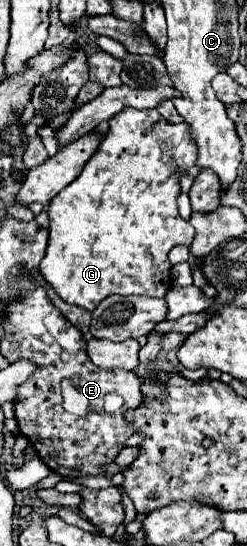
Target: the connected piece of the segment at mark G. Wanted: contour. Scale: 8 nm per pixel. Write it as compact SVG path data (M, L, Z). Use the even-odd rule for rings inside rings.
M123 110L121 114L115 114L109 120L109 132L105 134L105 138L101 140L97 152L89 158L89 162L85 164L81 176L73 182L73 186L63 188L49 206L49 244L47 244L47 254L39 264L39 270L43 274L43 278L55 288L55 292L69 304L81 306L85 310L93 310L97 308L97 304L111 296L111 294L141 294L141 296L155 296L155 298L163 298L165 292L171 288L171 264L167 260L167 254L171 252L171 248L185 244L189 246L193 242L193 226L187 224L187 220L183 220L179 216L177 210L177 198L181 194L181 174L185 170L189 170L189 166L193 166L193 162L197 162L197 146L193 146L193 138L189 138L189 126L183 124L171 124L169 120L165 120L157 110Z

